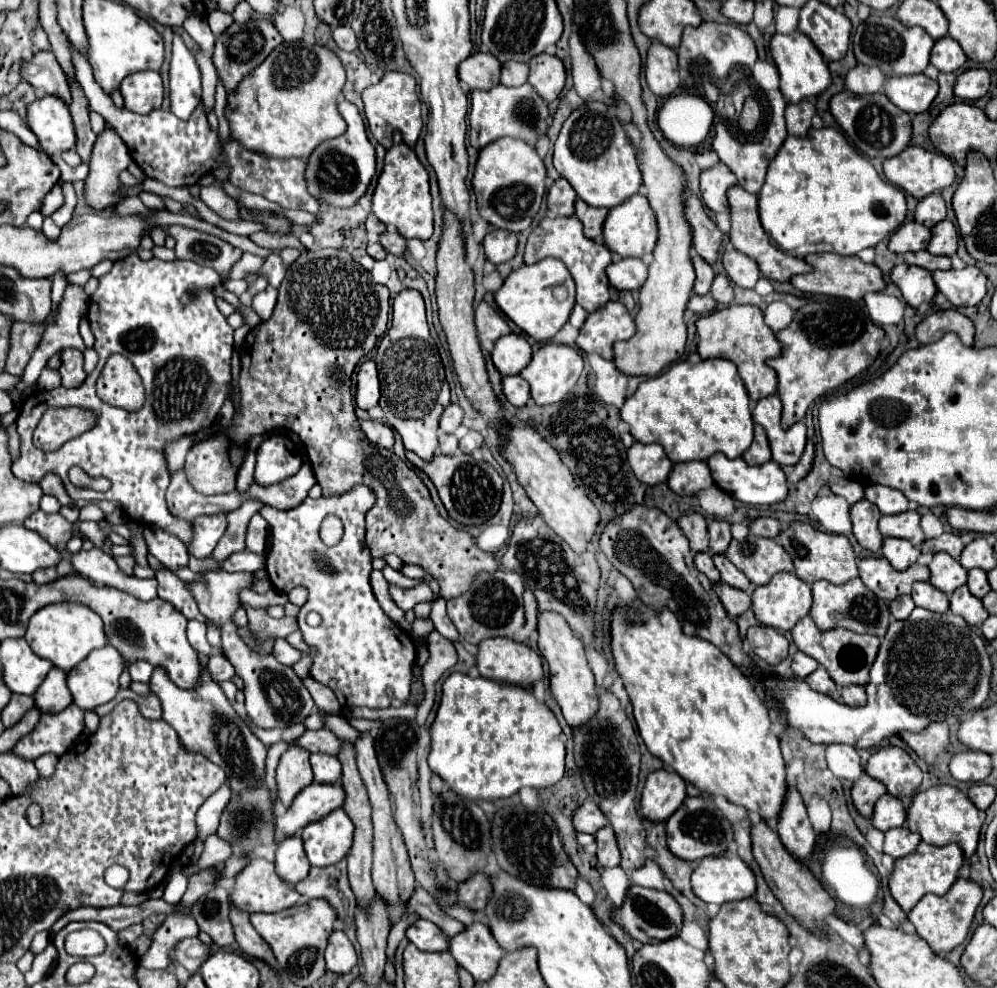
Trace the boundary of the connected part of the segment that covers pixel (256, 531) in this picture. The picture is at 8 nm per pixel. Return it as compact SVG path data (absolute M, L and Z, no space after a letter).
M255 513L249 521L247 549L257 555L265 555L267 551L267 521L259 513Z

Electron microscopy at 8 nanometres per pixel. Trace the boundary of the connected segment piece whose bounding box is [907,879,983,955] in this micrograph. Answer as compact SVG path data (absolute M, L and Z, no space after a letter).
M957 879L951 889L945 895L925 895L907 915L907 919L915 925L917 933L929 943L929 947L939 955L939 953L947 953L951 949L955 949L957 945L961 945L969 933L973 915L977 905L981 903L981 887L971 881L971 879Z

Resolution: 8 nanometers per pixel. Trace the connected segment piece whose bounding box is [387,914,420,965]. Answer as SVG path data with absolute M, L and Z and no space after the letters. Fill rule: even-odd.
M417 914L407 915L403 919L399 919L393 927L391 927L391 933L389 933L389 945L387 945L387 959L395 965L395 951L397 951L397 945L399 941L405 937L405 927L412 925L420 919Z

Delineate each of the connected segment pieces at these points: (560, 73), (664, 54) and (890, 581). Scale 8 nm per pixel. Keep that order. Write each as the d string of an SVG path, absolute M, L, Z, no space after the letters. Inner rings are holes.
M539 53L529 61L529 83L545 101L555 101L565 85L565 67L559 57Z
M653 41L645 61L645 81L657 97L669 97L679 87L677 55L673 49Z
M883 557L859 559L859 579L869 591L873 591L883 601L893 601L899 595L909 595L915 581L929 581L927 565L911 565L905 571L895 571Z

